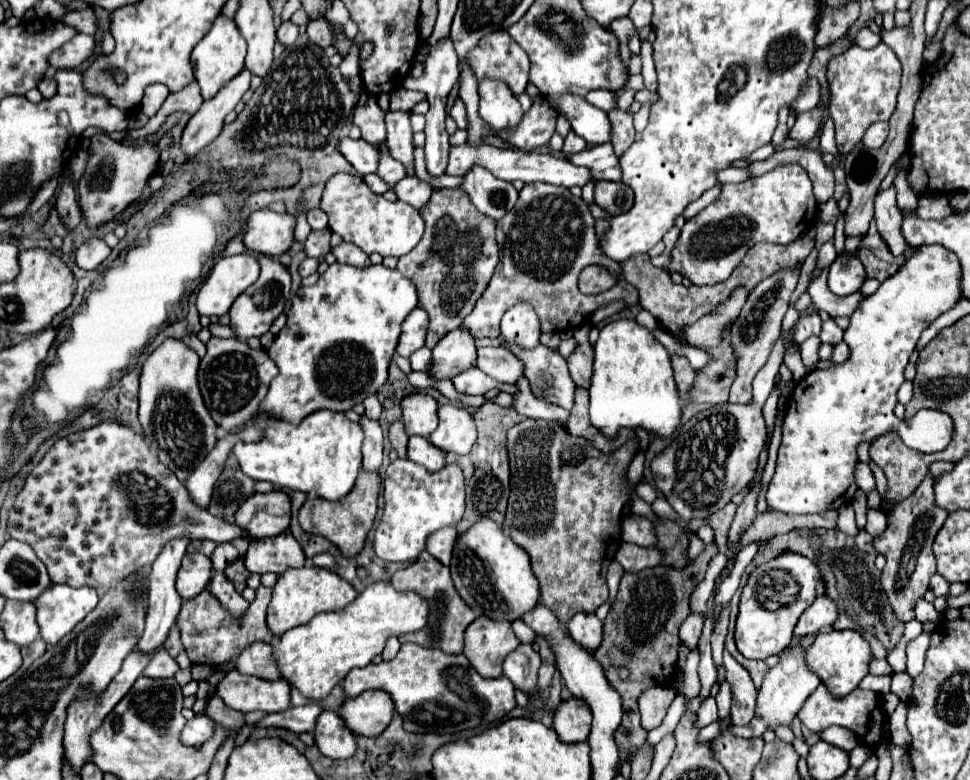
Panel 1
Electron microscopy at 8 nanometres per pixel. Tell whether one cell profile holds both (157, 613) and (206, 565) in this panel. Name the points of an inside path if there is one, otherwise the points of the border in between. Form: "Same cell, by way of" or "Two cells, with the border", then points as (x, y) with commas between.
Two cells, with the border (183, 601), (182, 597), (178, 594), (178, 591), (176, 590), (175, 583), (181, 566), (181, 561), (183, 560), (184, 554), (187, 553)

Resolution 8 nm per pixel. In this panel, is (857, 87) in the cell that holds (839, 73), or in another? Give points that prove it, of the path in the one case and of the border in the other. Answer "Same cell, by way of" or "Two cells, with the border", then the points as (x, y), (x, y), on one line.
Same cell, by way of (848, 80)

